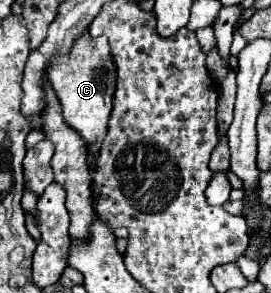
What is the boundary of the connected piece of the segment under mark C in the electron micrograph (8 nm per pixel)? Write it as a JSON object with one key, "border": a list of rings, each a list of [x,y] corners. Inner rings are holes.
{"border":[[[89,31],[71,45],[71,53],[59,53],[47,69],[47,77],[61,101],[63,117],[87,143],[91,153],[97,153],[107,133],[107,121],[111,115],[111,99],[115,91],[115,63],[105,37],[91,37]]]}

